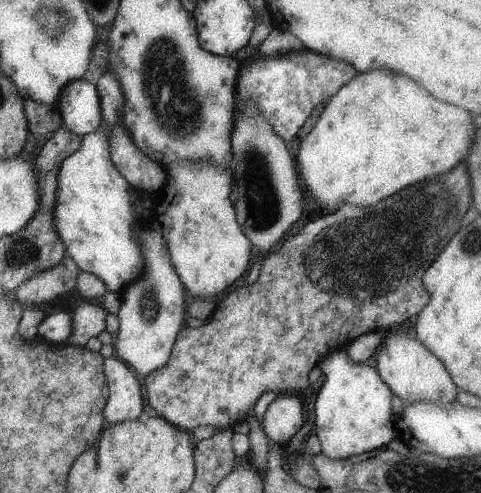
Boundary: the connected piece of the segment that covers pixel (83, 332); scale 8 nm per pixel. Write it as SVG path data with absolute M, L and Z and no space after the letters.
M83 302L77 306L69 326L69 338L63 342L63 346L84 347L89 338L97 337L105 329L105 316L106 311L91 302Z

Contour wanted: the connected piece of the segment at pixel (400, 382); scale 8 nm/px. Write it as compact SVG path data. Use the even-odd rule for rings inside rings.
M398 330L387 332L389 338L385 336L375 356L375 371L381 381L385 382L389 391L397 394L403 403L431 400L437 402L437 406L445 408L447 403L456 398L457 389L443 364L416 339L407 338L403 334L400 337Z

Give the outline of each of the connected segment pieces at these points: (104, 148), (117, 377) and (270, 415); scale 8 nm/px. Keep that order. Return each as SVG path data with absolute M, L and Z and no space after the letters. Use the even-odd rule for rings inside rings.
M105 71L95 86L99 96L101 126L81 136L79 148L59 164L53 226L65 246L65 255L75 262L76 268L97 276L108 291L119 293L141 274L143 260L134 232L149 222L149 216L153 218L153 212L151 202L135 194L135 190L115 170L109 157L107 134L121 124L123 116L119 80Z
M112 355L103 360L102 370L108 387L108 400L102 412L104 423L144 417L148 410L141 398L140 384L129 366Z
M279 393L267 406L261 427L271 443L286 444L303 424L301 399L295 394Z

